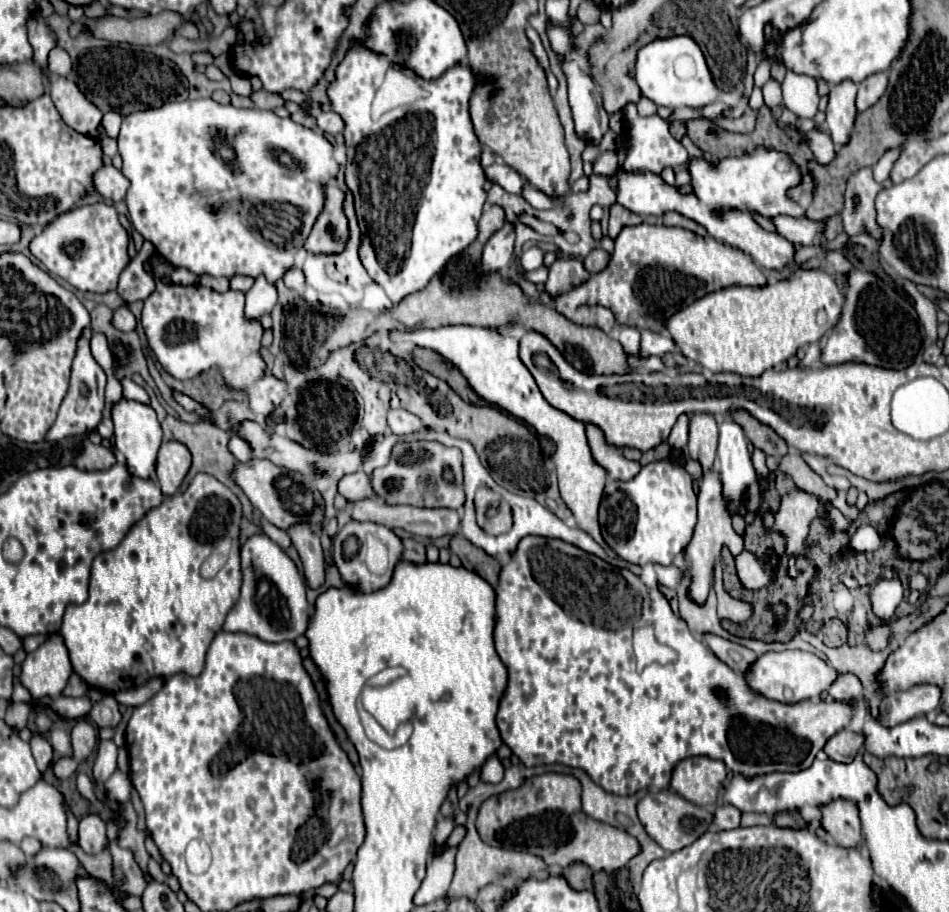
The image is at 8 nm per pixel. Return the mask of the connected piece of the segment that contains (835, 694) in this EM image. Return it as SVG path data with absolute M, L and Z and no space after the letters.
M846 672L846 674L838 674L838 678L832 682L832 686L828 688L828 694L836 700L844 700L844 698L852 698L852 700L862 700L862 684L860 680Z

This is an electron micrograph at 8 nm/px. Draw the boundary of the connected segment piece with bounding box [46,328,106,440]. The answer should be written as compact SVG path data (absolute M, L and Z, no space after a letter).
M84 328L78 340L78 350L74 356L74 364L72 364L72 376L70 376L70 386L68 386L68 394L62 400L62 406L58 410L58 418L54 422L54 426L50 428L46 440L62 440L66 436L74 436L74 434L88 434L94 432L96 426L100 424L102 416L104 416L104 388L106 388L106 374L100 368L100 364L94 360L92 352L90 352L90 340L92 340L92 330Z

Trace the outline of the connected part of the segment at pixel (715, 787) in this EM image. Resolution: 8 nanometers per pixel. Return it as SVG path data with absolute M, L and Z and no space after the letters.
M708 756L684 758L674 766L670 786L696 806L714 806L726 774L728 770L720 760Z

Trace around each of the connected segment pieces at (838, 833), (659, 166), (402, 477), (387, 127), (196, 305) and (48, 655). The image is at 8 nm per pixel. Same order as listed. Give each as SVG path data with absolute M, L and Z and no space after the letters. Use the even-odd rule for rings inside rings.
M836 798L820 806L820 812L822 812L820 818L822 828L832 836L832 840L838 846L854 848L860 844L862 832L860 832L860 816L856 802Z
M626 104L624 108L624 120L626 120L626 144L630 148L626 160L622 162L622 166L626 170L648 170L648 172L654 172L654 174L660 174L666 166L678 166L682 164L686 158L688 158L688 152L686 148L670 136L668 132L668 122L662 120L660 116L650 116L650 118L642 118L638 116L636 112L636 106L634 104Z
M398 442L392 448L390 462L372 472L372 490L378 500L390 506L410 504L416 508L452 508L464 506L462 488L462 452L440 442Z
M358 38L350 40L344 60L336 66L334 82L330 82L326 88L332 110L344 120L346 184L354 194L356 216L362 230L358 254L370 278L384 288L394 304L398 304L406 294L422 290L452 256L466 250L478 238L478 220L488 194L484 190L486 174L480 164L480 142L470 120L470 98L476 86L478 76L470 66L454 64L442 76L424 80L414 70L396 64L390 56L370 50L362 38ZM390 66L404 70L404 74L424 90L424 96L374 120L370 106Z
M158 280L156 290L144 300L142 326L148 348L168 374L190 380L204 370L216 368L230 390L246 394L254 414L270 416L288 394L288 384L266 370L266 362L260 354L264 328L258 318L246 318L244 302L244 292L238 290L220 294L198 284L180 286Z
M60 634L48 636L48 640L26 656L22 662L20 682L38 700L42 696L60 696L70 676L74 674L70 652Z

